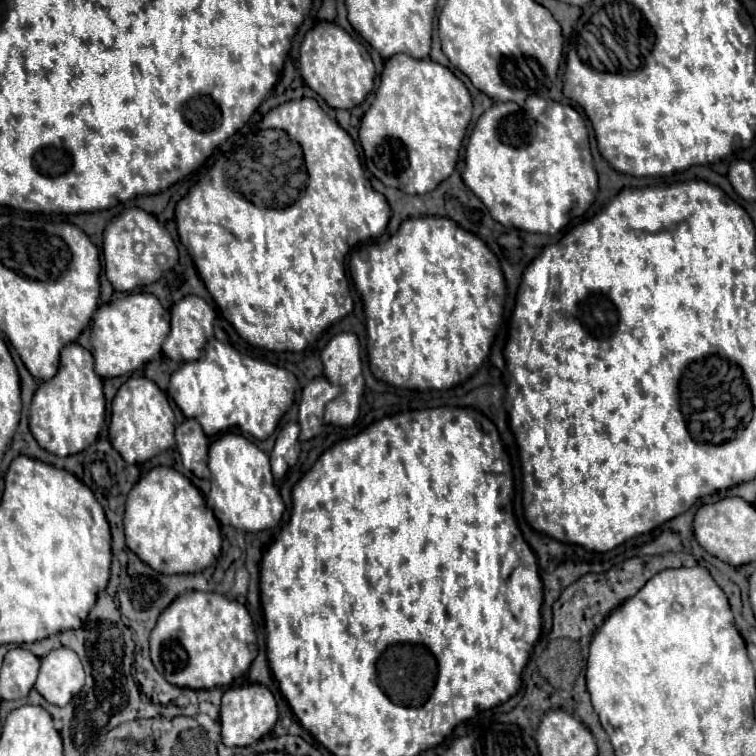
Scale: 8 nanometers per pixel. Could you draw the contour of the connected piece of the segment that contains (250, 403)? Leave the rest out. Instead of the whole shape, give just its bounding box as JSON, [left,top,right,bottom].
[169,338,297,440]

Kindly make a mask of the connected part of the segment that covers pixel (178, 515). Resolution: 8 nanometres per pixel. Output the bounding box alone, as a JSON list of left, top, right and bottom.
[123,466,221,574]

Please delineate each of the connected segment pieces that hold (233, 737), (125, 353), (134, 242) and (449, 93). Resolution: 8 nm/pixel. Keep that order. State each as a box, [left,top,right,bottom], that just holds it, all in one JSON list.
[[221,684,277,746],[91,292,169,378],[103,208,177,292],[359,54,471,194]]

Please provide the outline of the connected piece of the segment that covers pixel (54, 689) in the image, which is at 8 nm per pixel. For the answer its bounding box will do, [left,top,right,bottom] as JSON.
[35,648,85,706]

